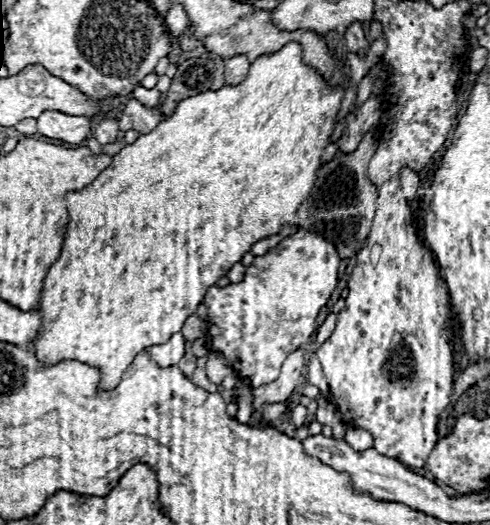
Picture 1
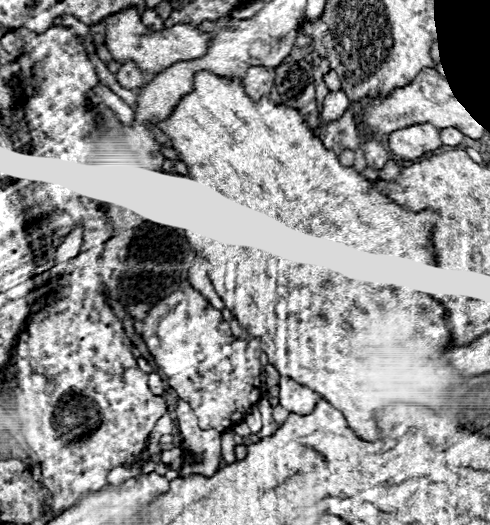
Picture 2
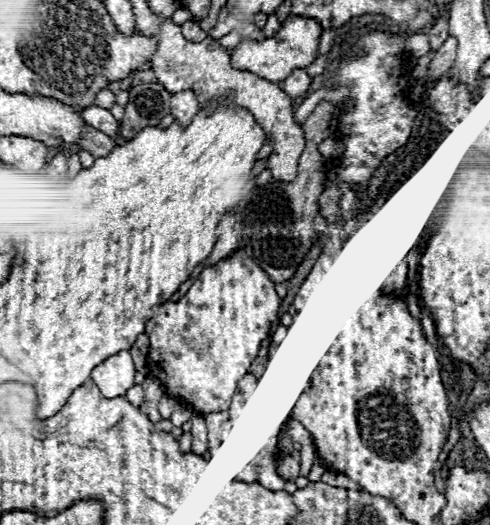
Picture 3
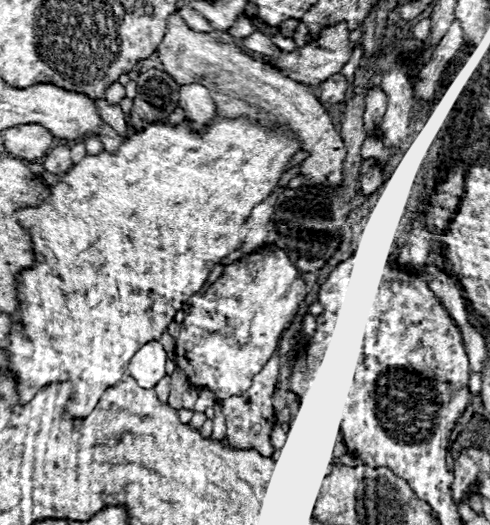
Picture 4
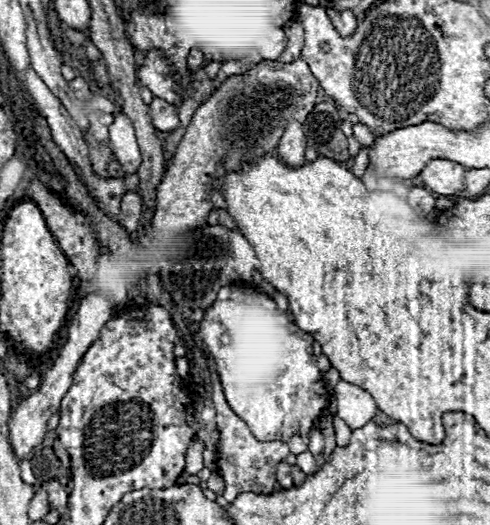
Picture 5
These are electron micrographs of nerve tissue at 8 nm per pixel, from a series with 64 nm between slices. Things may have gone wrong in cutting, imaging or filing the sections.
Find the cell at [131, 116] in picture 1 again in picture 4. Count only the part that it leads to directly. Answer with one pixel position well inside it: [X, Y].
[109, 139]

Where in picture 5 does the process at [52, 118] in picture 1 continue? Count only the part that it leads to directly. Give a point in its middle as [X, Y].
[442, 177]

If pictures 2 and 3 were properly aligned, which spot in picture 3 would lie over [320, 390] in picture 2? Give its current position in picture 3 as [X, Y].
[92, 365]

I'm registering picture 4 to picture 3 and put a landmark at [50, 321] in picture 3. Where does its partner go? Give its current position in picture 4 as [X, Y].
[90, 310]

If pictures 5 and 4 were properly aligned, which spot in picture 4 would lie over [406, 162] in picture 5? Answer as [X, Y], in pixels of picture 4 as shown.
[71, 124]

